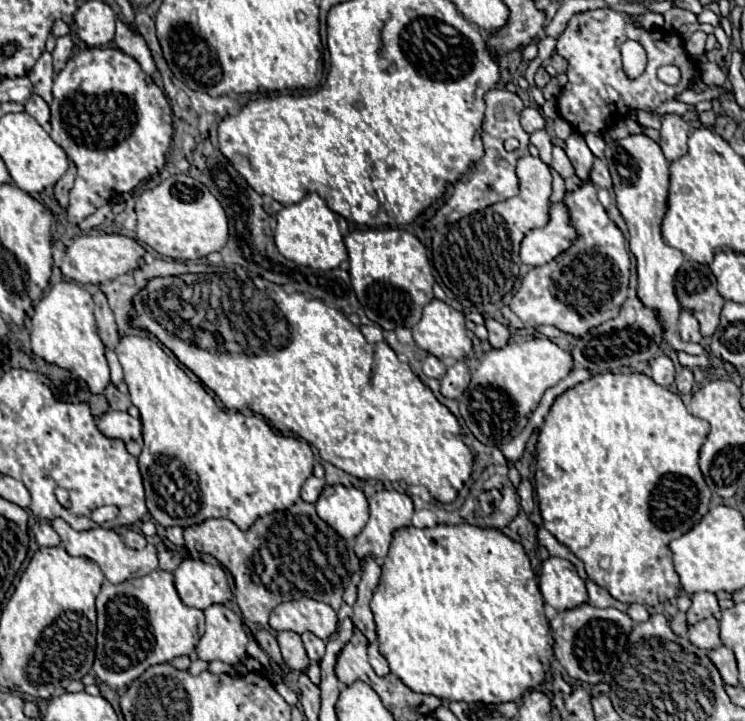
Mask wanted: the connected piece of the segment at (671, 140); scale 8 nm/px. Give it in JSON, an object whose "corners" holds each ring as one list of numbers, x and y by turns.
{"corners":[[664,114,658,144,668,162,686,154,688,150,686,140,688,140,688,122,678,114]]}

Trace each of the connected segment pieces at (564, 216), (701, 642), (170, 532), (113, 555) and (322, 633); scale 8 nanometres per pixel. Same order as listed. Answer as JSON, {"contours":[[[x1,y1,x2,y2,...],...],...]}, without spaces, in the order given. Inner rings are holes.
{"contours":[[[558,202,550,208,548,222,532,232,526,232,520,246,520,262,542,266,564,252,576,238,576,230,568,222,568,208]],[[710,616,710,618,704,618,704,620,688,626,688,638,692,644,696,644,698,648,704,648,704,650,722,646,722,640,718,634,718,620,714,616]],[[179,526,168,527,166,528,166,537,176,546,185,547,183,531,183,528]],[[52,518,50,524,52,524,52,528,56,530,56,534,60,536,62,548,64,548,70,556,84,556,84,558,94,560,94,562,100,566,102,574,104,574,112,584,120,584,120,582,128,580,130,576,134,576,134,574,138,574,138,572,142,572,142,570,144,570,144,574,146,574,146,572,152,572,152,570,158,568,158,554,156,554,156,548,154,548,152,544,148,544,144,550,132,550,132,548,128,548,128,546,122,542,122,538,120,538,114,530,110,530,110,528,102,528,102,526,100,526,100,528,92,528,92,530,86,530,86,532,76,532,76,530,72,530,72,528,70,528,64,520,60,520,60,518]],[[290,600,278,604,270,614,270,626,280,630,292,632,314,632,318,638,328,640,328,636,336,630,336,612,318,600]]]}

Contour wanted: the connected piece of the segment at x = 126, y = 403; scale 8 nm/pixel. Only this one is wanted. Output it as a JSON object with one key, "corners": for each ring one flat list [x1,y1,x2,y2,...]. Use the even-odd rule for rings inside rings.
{"corners":[[109,383,103,395,106,396,112,410,128,410,130,408,130,396,122,394,112,383]]}

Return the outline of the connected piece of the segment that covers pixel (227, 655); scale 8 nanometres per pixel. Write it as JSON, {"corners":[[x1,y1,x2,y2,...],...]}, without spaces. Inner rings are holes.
{"corners":[[212,604,204,610,206,628,196,646,200,660,222,660,238,664,246,656,248,636,242,618,226,604]]}

